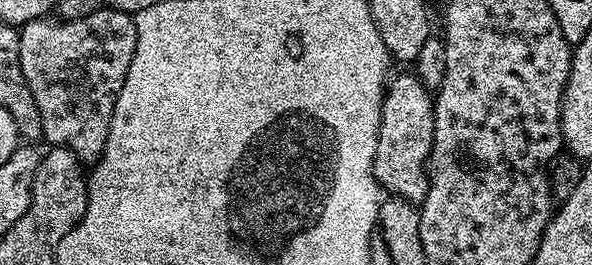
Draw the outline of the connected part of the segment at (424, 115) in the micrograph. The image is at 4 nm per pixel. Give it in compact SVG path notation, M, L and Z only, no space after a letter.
M413 73L399 75L388 82L383 95L381 129L377 133L377 153L373 157L373 173L380 188L388 196L422 204L431 184L429 160L433 145L435 105L432 92Z

